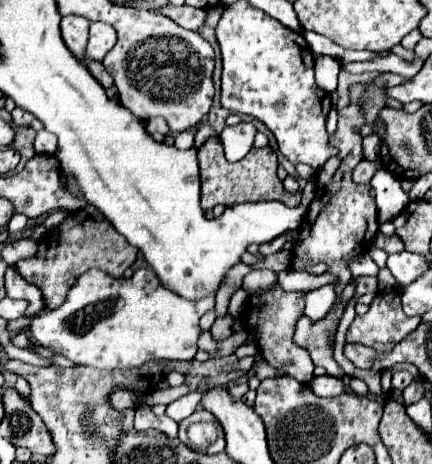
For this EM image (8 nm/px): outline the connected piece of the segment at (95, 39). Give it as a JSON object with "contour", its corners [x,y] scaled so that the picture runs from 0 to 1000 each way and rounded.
{"contour":[[[211,47],[206,91],[197,103],[197,129],[238,129],[238,121],[266,99],[266,65],[243,47]]]}

